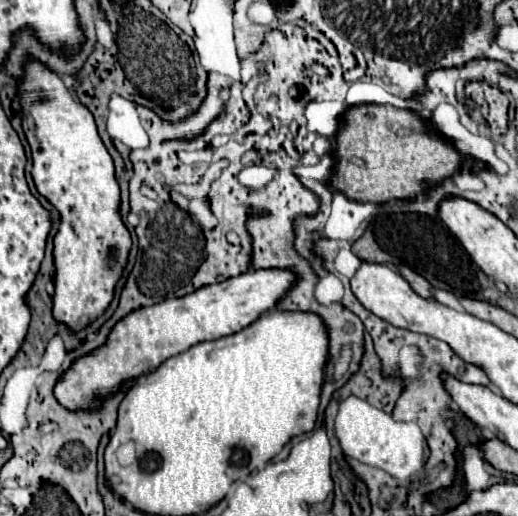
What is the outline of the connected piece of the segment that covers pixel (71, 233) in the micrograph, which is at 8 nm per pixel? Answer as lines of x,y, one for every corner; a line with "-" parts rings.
27,59
23,77
17,81
17,95
23,111
23,131
33,155
33,183
37,191
59,211
61,223
55,235
55,295
53,315
71,329
83,329
101,316
113,299
113,287
125,267
125,257
131,247
129,233
119,217
119,185
115,181
113,159
107,153
91,111
75,101
63,79
45,63

